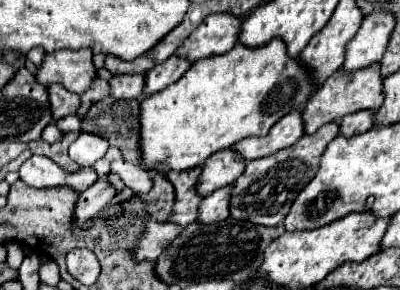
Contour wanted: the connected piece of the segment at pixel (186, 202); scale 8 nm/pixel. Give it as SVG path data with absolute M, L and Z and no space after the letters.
M200 167L192 169L192 171L184 171L184 173L170 171L166 175L176 191L176 203L172 207L172 215L166 219L168 223L176 223L180 227L186 227L196 221L196 211L198 211L198 205L202 199L196 193L198 173L200 173Z

